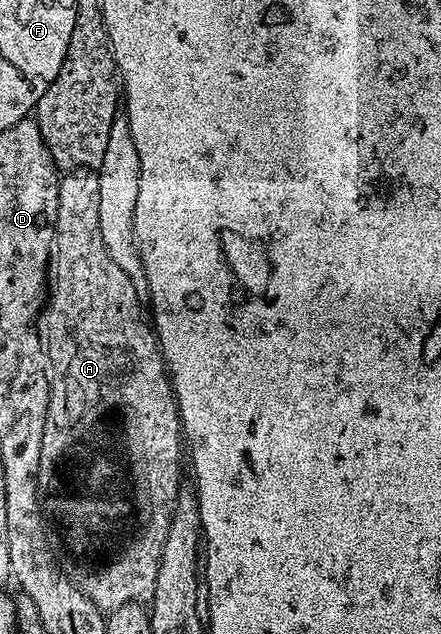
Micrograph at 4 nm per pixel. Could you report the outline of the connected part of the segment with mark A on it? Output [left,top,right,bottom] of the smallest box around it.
[40,168,182,612]

